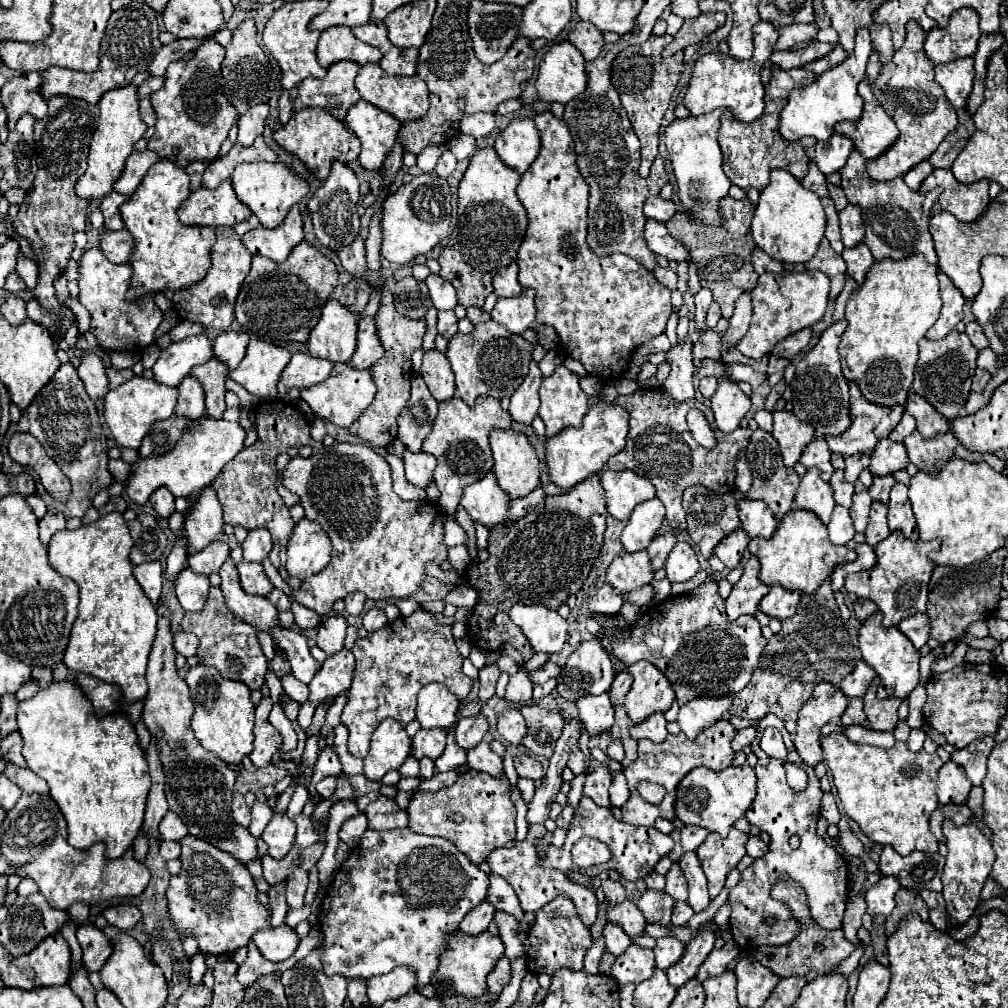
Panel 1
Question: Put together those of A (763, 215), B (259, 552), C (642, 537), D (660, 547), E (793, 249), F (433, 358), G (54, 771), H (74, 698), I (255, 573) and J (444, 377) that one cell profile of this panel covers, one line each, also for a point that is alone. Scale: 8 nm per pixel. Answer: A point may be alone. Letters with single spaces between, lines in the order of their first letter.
A E
B
C
D
F J
G H
I

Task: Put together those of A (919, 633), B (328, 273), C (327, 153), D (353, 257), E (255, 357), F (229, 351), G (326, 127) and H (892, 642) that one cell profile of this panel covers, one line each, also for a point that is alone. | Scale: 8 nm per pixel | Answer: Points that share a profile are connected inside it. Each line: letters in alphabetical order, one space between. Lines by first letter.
A
B
C G
D
E
F
H

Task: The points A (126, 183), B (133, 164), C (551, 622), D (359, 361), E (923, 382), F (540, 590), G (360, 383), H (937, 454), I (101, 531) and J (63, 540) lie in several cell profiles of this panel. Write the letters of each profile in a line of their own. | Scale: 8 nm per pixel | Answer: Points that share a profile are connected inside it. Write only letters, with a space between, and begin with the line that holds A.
A B
C
D
E
F
G
H
I J

